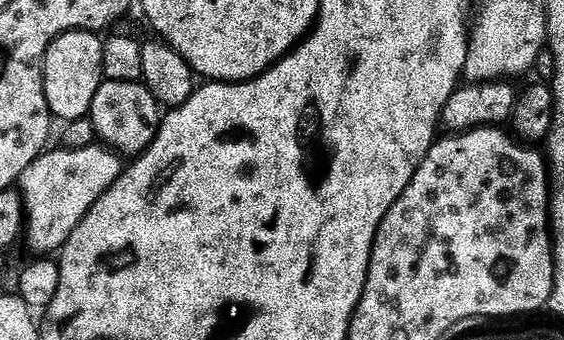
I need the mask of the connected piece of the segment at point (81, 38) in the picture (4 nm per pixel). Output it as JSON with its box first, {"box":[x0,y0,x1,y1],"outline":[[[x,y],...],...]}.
{"box":[42,29,104,123],"outline":[[[76,29],[61,34],[48,48],[46,58],[42,62],[42,83],[48,108],[55,119],[62,118],[63,123],[68,123],[89,115],[92,100],[96,100],[96,92],[104,81],[103,43],[103,39],[97,33]]]}

